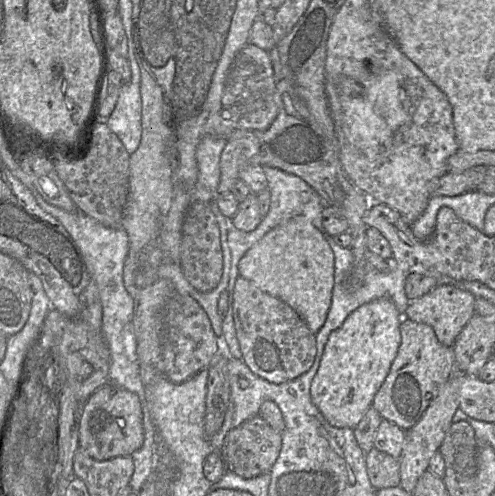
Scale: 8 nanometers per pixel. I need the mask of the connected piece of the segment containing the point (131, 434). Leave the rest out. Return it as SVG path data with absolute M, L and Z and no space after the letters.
M106 384L82 405L79 421L79 447L98 461L131 456L144 442L143 409L137 394Z

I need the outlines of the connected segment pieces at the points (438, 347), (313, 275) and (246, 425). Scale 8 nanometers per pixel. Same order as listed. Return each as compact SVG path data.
M402 318L401 343L391 368L380 389L374 396L372 407L382 419L388 420L403 430L412 428L422 417L442 385L455 370L455 355L452 346L439 342L433 328Z
M293 217L267 232L238 263L239 276L288 304L313 334L325 323L334 286L334 254L323 233L306 217Z
M260 415L233 427L225 436L219 453L226 471L242 478L253 478L269 473L282 448L282 433L275 431Z

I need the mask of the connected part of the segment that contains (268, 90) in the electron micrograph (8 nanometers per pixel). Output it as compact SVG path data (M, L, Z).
M252 43L246 44L236 54L227 75L221 100L222 118L232 120L236 124L236 129L267 129L278 113L275 89L276 80L268 51Z

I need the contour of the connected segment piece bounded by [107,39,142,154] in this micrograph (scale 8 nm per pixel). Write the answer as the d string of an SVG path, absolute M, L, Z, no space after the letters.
M127 41L131 80L121 88L115 108L107 118L107 125L121 140L127 152L132 154L138 148L142 135L141 74L134 55L134 42Z

